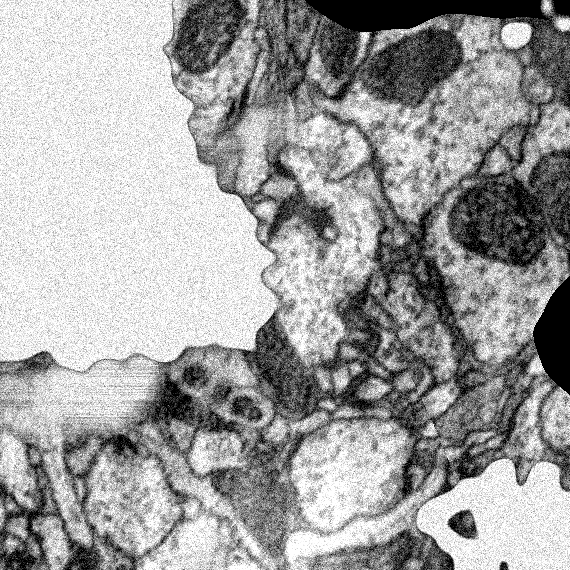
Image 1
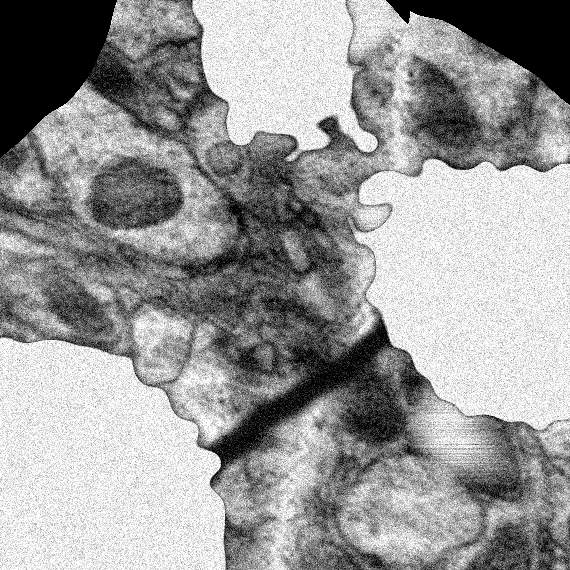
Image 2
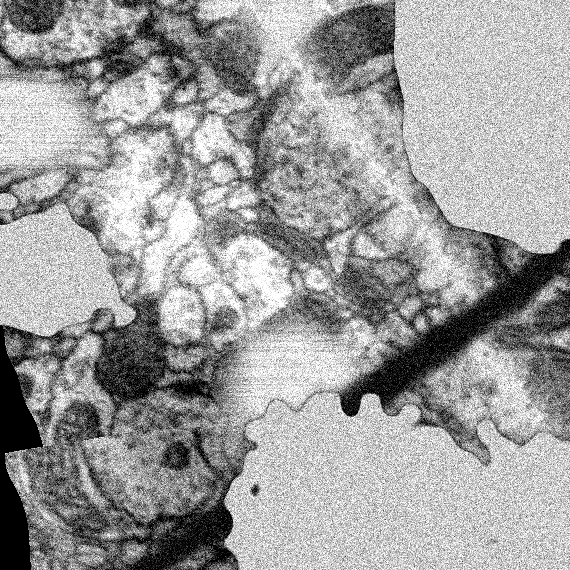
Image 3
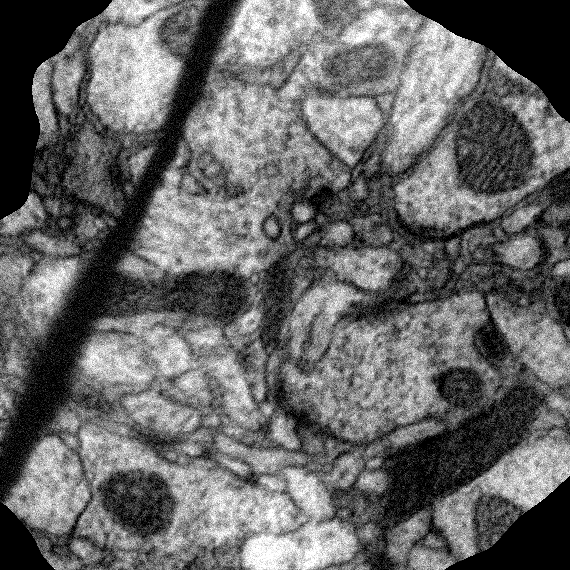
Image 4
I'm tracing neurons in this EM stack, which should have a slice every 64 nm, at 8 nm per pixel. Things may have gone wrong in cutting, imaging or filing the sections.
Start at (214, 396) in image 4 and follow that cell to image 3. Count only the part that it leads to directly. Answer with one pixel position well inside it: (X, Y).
(199, 270)

